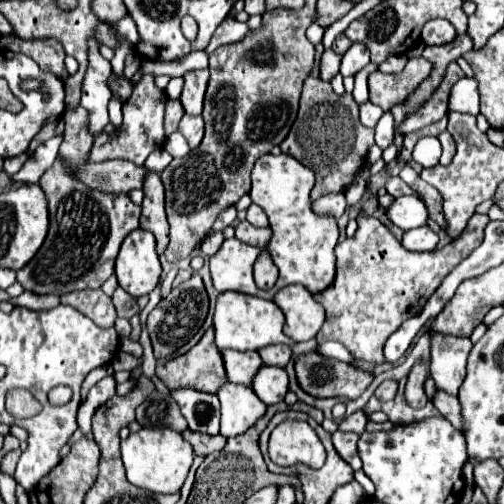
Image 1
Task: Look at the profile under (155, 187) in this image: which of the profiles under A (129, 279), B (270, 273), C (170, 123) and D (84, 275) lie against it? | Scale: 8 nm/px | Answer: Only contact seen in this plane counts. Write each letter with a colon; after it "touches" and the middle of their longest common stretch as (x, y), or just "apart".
A: touches (153, 237)
B: apart
C: apart
D: touches (139, 216)

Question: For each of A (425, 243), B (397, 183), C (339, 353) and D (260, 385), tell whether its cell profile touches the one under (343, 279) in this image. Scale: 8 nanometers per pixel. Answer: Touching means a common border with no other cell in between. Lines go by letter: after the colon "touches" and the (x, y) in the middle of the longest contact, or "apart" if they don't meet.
A: touches (415, 250)
B: apart
C: touches (343, 345)
D: apart

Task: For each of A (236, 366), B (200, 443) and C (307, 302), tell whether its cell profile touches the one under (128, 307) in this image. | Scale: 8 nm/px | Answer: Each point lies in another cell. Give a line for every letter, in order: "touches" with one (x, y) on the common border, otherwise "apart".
A: apart
B: apart
C: apart

